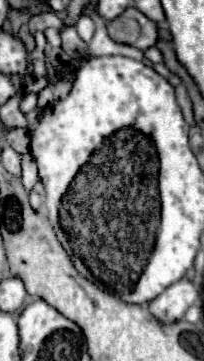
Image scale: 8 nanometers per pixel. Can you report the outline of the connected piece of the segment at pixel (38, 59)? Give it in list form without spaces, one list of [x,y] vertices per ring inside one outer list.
[[[35,33],[35,41],[37,47],[29,53],[29,65],[27,65],[27,73],[33,79],[45,77],[47,75],[47,61],[45,61],[45,47],[47,47],[47,39],[43,33]]]

